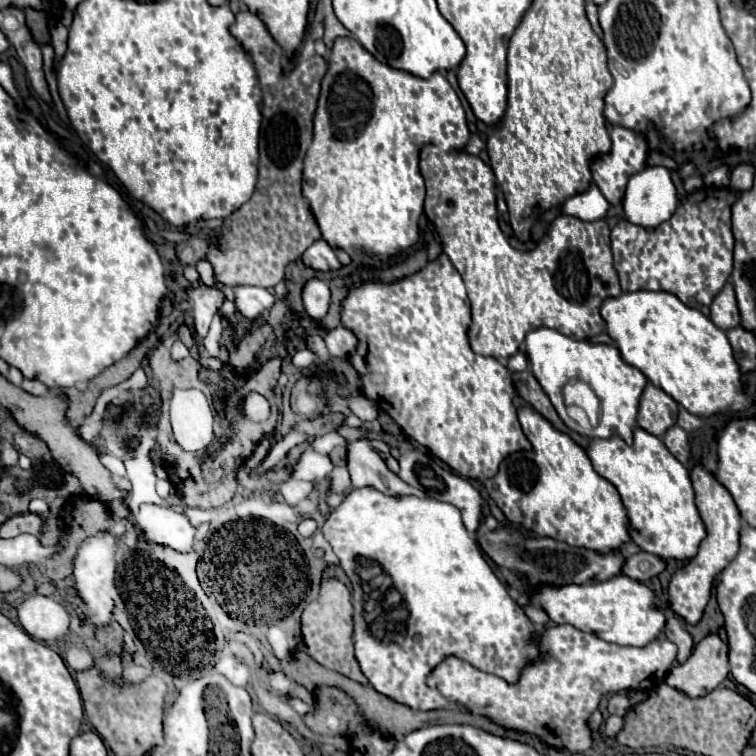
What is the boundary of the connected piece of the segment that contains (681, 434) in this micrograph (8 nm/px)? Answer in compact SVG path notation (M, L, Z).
M672 426L666 430L666 434L662 436L662 442L666 444L666 448L682 462L686 464L688 456L690 456L690 446L688 446L688 436L680 426Z

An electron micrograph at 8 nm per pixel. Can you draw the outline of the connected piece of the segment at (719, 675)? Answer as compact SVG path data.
M714 632L696 644L684 664L678 664L668 672L666 684L686 692L692 698L700 698L718 688L728 672L728 646L722 642L718 632Z

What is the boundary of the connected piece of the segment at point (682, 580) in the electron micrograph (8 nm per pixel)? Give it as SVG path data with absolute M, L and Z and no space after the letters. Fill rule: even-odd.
M696 466L692 470L692 484L696 492L696 506L702 516L702 522L706 526L706 538L700 542L698 554L678 568L668 584L668 604L662 604L660 608L672 610L676 616L686 620L686 624L698 624L704 616L704 608L710 600L712 586L716 576L732 562L732 558L738 552L738 538L740 538L740 512L730 496L730 492L702 466Z

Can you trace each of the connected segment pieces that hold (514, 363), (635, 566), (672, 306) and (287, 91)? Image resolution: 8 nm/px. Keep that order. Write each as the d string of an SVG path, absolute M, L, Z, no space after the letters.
M520 350L518 354L510 356L510 358L508 358L508 362L506 362L506 368L508 368L510 372L520 372L520 370L526 370L526 368L528 368L526 354Z
M638 552L638 554L626 556L622 574L630 576L638 582L644 582L644 580L650 580L650 578L658 576L660 572L664 572L664 568L666 568L666 560L662 560L660 556L650 554L650 552Z
M622 292L616 298L606 298L600 306L600 314L606 322L606 334L612 338L622 360L638 368L652 384L668 392L680 406L696 416L712 416L718 412L740 412L746 410L752 400L746 396L740 384L740 368L732 356L732 346L728 344L726 332L716 328L714 322L700 310L690 308L680 302L678 296L670 292Z
M238 12L230 28L234 38L242 44L248 58L254 62L258 82L262 88L262 128L260 128L260 166L258 184L252 198L242 204L222 224L216 242L210 242L206 260L212 264L218 282L234 288L238 284L252 284L274 288L284 278L290 262L298 260L304 250L320 238L320 228L302 194L302 164L312 140L312 116L320 96L320 80L324 78L324 58L312 56L284 74L282 68L264 58L264 50L272 48L274 38L268 34L264 22L252 12Z

